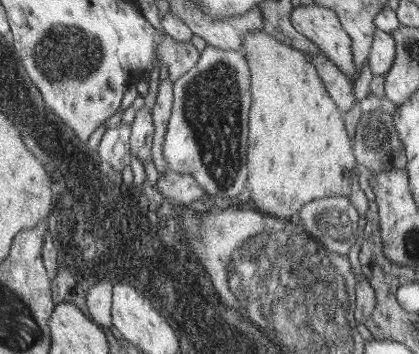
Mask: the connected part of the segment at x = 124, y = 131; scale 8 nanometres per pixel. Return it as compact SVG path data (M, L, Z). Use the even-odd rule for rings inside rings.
M120 124L117 128L104 129L100 144L96 148L100 158L120 172L130 165L130 135L131 126L128 124Z

